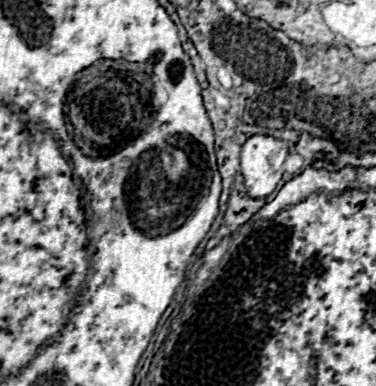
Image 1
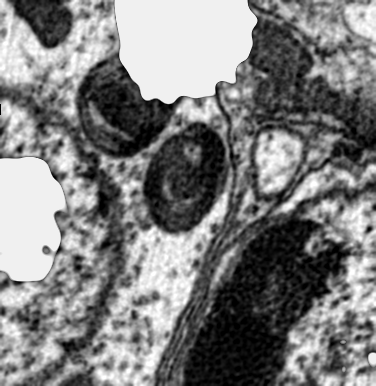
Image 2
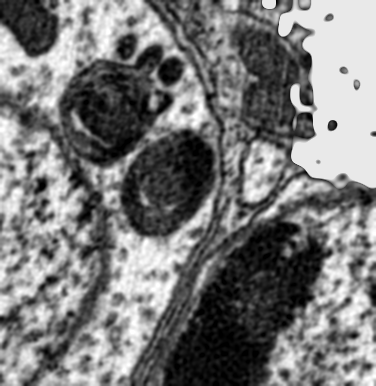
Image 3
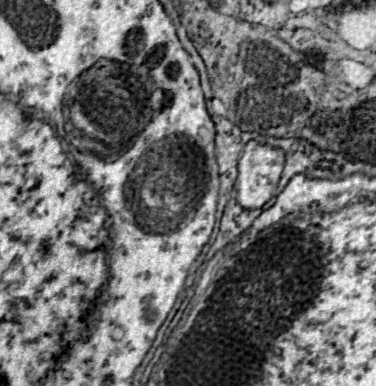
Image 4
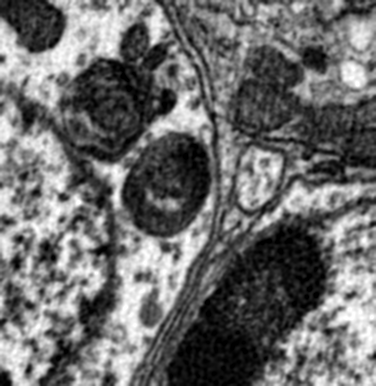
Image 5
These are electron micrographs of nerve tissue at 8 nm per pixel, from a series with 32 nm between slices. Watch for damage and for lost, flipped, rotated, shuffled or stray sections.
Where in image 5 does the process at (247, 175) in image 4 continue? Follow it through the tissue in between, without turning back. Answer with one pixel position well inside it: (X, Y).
(259, 171)

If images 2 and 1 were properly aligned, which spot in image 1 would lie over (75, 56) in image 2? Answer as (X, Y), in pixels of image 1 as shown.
(60, 60)

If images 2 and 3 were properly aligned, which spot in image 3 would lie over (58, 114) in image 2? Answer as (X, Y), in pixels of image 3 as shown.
(42, 121)

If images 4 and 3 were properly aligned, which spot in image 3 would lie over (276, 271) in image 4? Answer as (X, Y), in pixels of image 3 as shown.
(273, 270)

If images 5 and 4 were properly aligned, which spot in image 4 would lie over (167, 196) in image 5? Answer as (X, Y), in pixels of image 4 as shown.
(167, 196)

